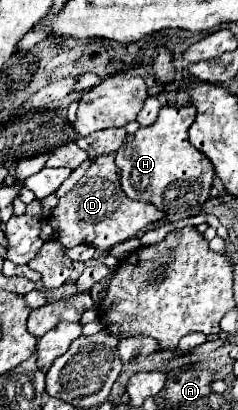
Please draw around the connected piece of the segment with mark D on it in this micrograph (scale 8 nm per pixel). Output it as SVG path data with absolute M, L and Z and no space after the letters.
M101 155L97 157L87 173L79 179L79 183L59 199L57 209L51 213L51 219L55 219L55 239L65 247L77 247L77 245L91 245L101 253L107 253L113 245L119 245L127 239L133 239L141 229L145 229L151 223L163 221L165 213L157 209L153 203L133 201L123 195L119 177L117 177L117 165L113 161L113 155Z

